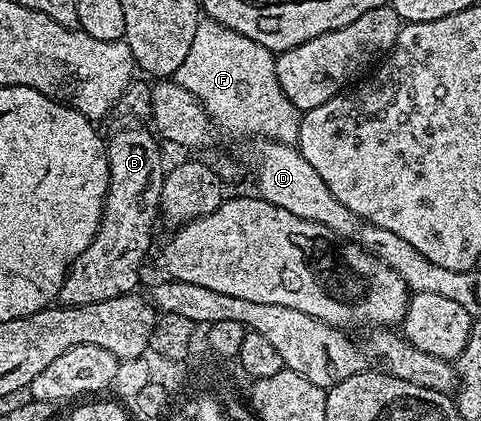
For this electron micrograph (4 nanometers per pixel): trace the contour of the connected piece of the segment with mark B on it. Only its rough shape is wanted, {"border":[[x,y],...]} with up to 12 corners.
{"border":[[148,127],[108,137],[95,238],[56,303],[138,291],[167,163]]}

